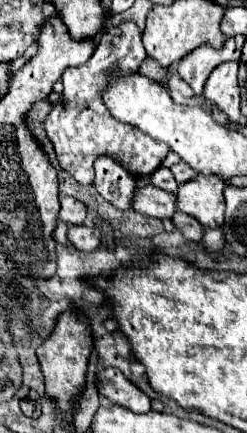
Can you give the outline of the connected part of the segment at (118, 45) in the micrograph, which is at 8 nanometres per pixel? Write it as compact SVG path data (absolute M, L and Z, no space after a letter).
M122 21L120 25L106 29L94 55L84 65L68 67L64 71L64 103L54 105L52 113L44 121L44 127L54 143L60 167L66 169L78 183L90 185L94 181L94 161L100 155L114 157L114 161L128 169L134 177L152 175L168 155L168 145L154 141L132 125L122 125L102 101L102 89L110 81L110 73L138 73L138 65L144 57L146 51L142 45L142 31L134 21Z

